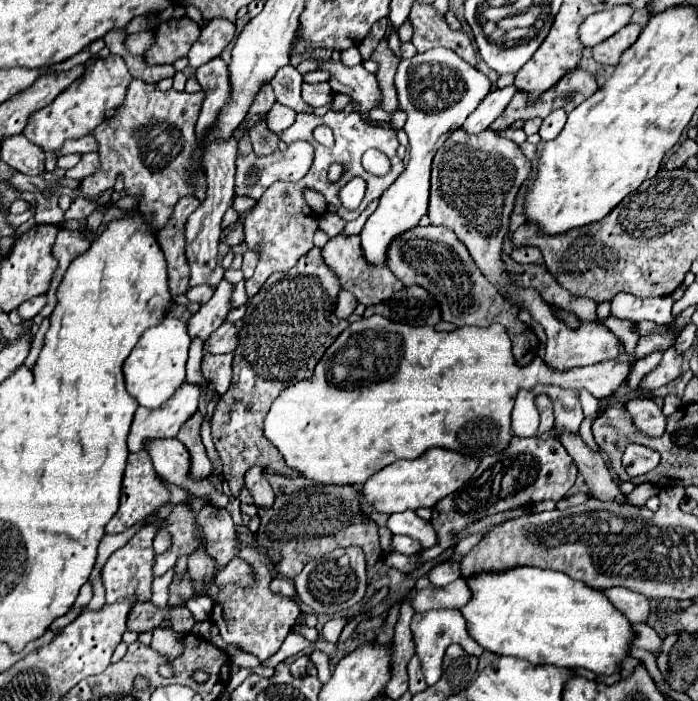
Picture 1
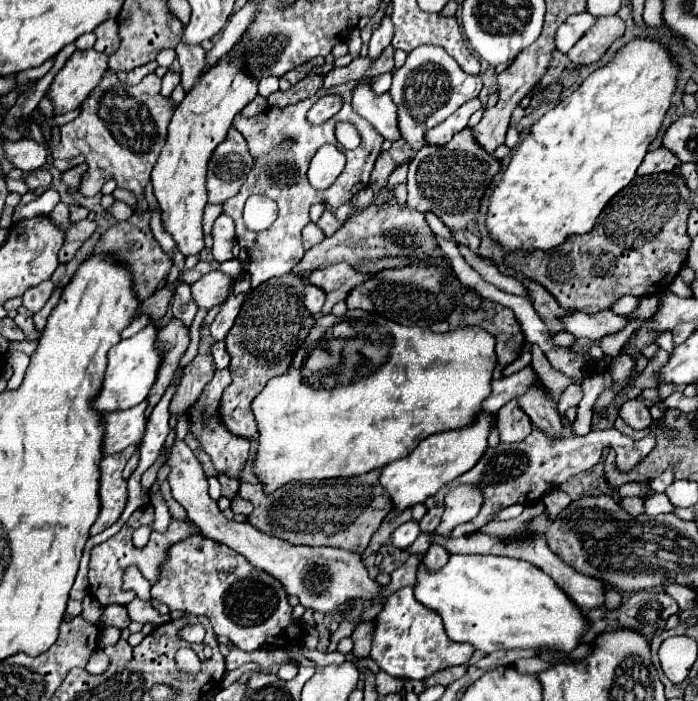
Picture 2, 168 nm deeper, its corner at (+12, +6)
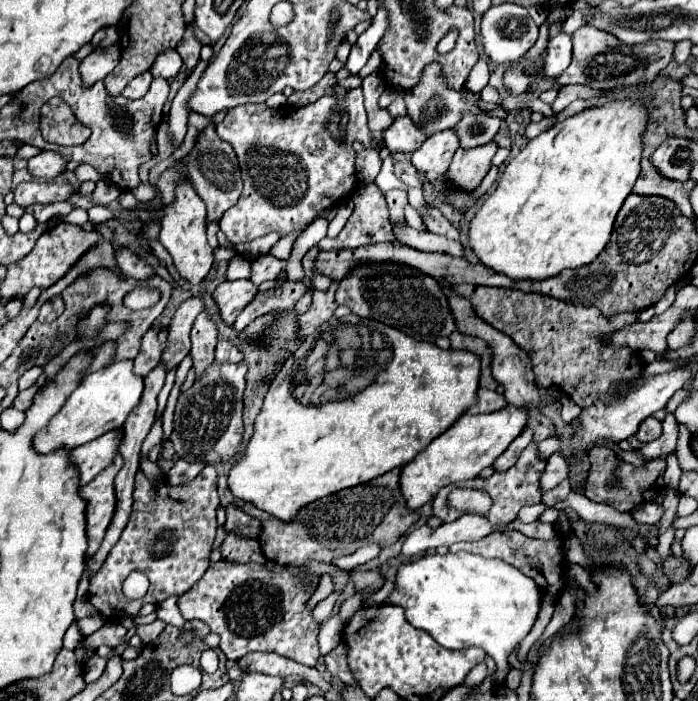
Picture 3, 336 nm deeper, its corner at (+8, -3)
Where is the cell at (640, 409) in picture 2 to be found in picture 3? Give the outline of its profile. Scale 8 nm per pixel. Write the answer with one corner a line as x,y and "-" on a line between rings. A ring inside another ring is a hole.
646,418
642,424
640,424
640,428
638,428
638,432
636,432
636,438
640,440
640,442
650,442
650,440
654,440
654,438
658,438
658,434
662,432
662,424
660,424
660,420
656,420
656,418

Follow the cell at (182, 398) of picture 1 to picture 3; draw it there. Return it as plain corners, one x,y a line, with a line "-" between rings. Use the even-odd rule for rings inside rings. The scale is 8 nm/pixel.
110,430
100,438
86,442
70,452
72,462
80,468
80,484
88,484
94,476
98,476
104,468
108,468
118,456
120,444
124,440
124,430

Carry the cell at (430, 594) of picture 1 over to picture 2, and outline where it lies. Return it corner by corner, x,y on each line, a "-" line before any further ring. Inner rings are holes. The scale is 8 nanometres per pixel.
174,441
168,461
172,471
168,477
168,483
172,487
172,497
186,509
188,517
198,525
204,537
210,537
218,543
228,545
236,553
244,555
256,569
262,569
276,577
290,595
296,595
300,603
314,611
336,611
340,605
348,603
350,599
368,599
368,601
386,601
390,593
394,593
400,587
412,587
416,585
416,565
424,555
410,555
408,561
398,567
392,573
392,583
388,587
380,587
376,581
368,577
366,567
360,561
360,555
334,549
334,547
304,547
304,545
288,545
288,541
280,541
278,537
266,535
256,531
248,521
236,523
228,521
222,511
218,511
218,505
208,495
208,481
202,471
200,461
194,457
192,449
184,441

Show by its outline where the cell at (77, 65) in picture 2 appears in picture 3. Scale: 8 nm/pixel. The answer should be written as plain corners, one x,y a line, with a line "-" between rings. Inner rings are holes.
112,44
108,48
96,48
90,52
82,62
80,62
80,76
86,88
90,88
94,82
104,80
110,70
118,64
120,60
120,48
118,44

